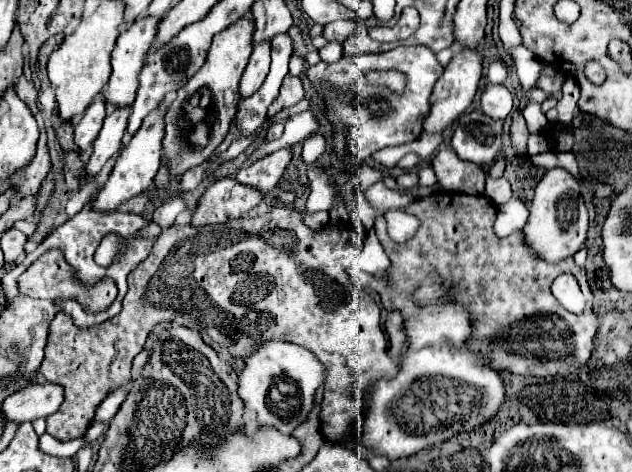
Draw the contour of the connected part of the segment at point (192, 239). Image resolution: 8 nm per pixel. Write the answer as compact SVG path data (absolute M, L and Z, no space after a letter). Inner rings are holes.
M273 207L265 215L241 217L205 227L171 225L159 233L149 257L129 273L129 291L119 315L89 331L77 329L69 315L55 315L49 327L41 373L45 379L51 379L65 389L65 401L57 413L47 417L47 433L59 441L83 437L105 395L113 387L131 381L131 361L143 349L147 335L155 325L169 321L197 329L203 341L219 355L227 353L237 359L251 355L261 343L277 339L309 349L325 365L325 397L321 403L323 435L331 441L355 439L357 427L351 423L359 421L365 409L365 401L357 395L369 389L377 377L393 377L397 373L397 365L387 357L387 345L379 325L379 307L365 289L351 283L347 274L353 265L359 267L359 253L359 235L353 223L341 227L339 223L330 222L322 231L314 232L303 225L301 213L291 207ZM317 270L321 271L321 299L317 297Z

